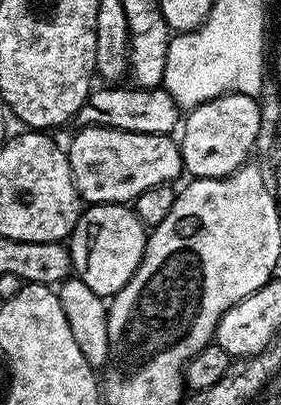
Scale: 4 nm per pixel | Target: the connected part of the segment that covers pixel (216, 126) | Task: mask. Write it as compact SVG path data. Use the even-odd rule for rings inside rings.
M234 93L233 95L219 95L210 101L200 103L187 112L188 120L183 120L184 132L178 135L180 156L184 162L184 171L192 179L221 179L234 174L239 167L249 162L250 156L256 147L256 138L259 135L260 104L253 96Z

